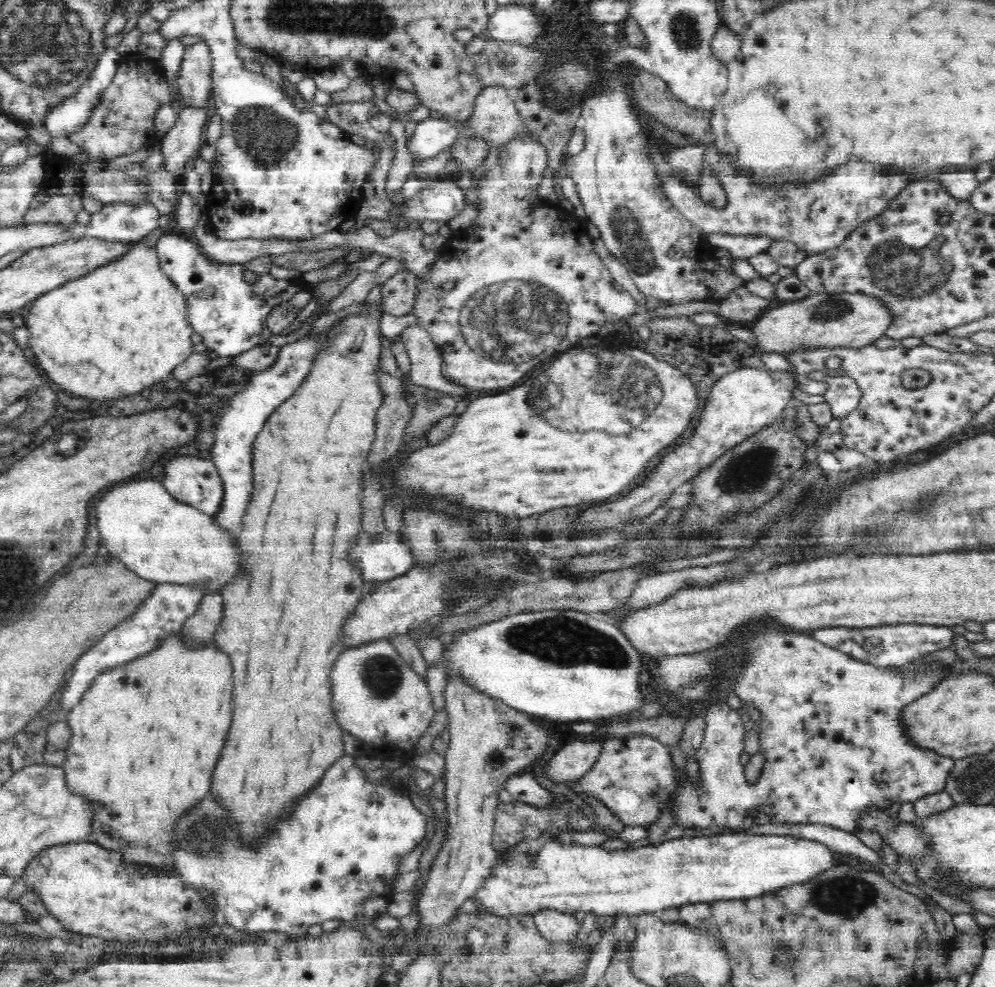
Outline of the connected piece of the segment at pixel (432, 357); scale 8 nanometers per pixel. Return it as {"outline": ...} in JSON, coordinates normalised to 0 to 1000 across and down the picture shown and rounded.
{"outline":[[[410,330],[404,338],[404,345],[413,365],[413,386],[426,393],[433,393],[440,397],[460,403],[462,399],[469,399],[468,392],[446,383],[444,379],[444,360],[436,345],[432,344],[430,335],[424,330]]]}

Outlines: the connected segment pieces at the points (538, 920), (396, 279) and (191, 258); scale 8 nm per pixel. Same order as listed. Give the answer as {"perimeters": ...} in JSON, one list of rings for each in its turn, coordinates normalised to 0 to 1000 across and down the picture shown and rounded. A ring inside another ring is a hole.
{"perimeters":[[[[553,920],[539,924],[536,933],[543,948],[553,954],[572,954],[584,941],[583,933],[578,928]]],[[[398,277],[383,292],[383,308],[386,316],[396,320],[412,318],[417,304],[420,281],[416,277]]],[[[165,235],[155,251],[161,262],[163,275],[169,279],[169,282],[173,283],[173,287],[187,301],[189,324],[195,331],[195,336],[201,339],[202,347],[209,356],[219,362],[232,362],[255,353],[261,344],[263,330],[265,330],[271,315],[280,308],[289,307],[295,297],[304,294],[307,290],[303,284],[286,285],[277,283],[272,278],[252,277],[251,279],[243,267],[217,266],[203,254],[203,248],[195,245],[195,242],[189,242],[189,240],[183,240],[183,238],[177,238],[174,235]]]]}

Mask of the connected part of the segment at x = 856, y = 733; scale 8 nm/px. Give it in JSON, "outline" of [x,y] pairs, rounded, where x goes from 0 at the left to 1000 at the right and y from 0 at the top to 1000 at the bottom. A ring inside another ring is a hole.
{"outline":[[[778,633],[762,635],[759,639],[754,639],[749,645],[746,645],[742,652],[734,652],[727,659],[732,660],[733,664],[738,662],[740,667],[736,667],[734,670],[735,683],[730,689],[724,687],[724,692],[726,690],[732,691],[732,697],[737,699],[746,711],[758,714],[764,720],[763,727],[766,728],[766,732],[764,732],[764,761],[769,768],[769,774],[759,794],[754,795],[750,791],[750,782],[748,782],[746,774],[743,773],[743,766],[746,766],[746,762],[750,762],[750,739],[747,737],[745,725],[739,720],[739,717],[732,715],[730,712],[718,712],[708,719],[710,738],[708,739],[707,751],[699,762],[699,769],[704,776],[701,794],[695,793],[691,786],[681,791],[681,781],[677,777],[672,757],[654,746],[635,745],[627,747],[626,750],[608,748],[605,752],[601,770],[598,771],[595,778],[584,789],[579,791],[577,806],[579,803],[581,805],[583,803],[595,805],[595,807],[609,816],[611,821],[617,824],[625,834],[631,837],[646,837],[649,839],[657,831],[661,831],[663,825],[672,823],[672,825],[678,827],[676,835],[687,839],[687,841],[689,839],[720,839],[720,837],[723,837],[726,841],[735,841],[736,844],[742,844],[762,842],[770,835],[830,835],[844,839],[844,841],[856,843],[862,840],[861,835],[864,834],[865,827],[870,822],[888,822],[899,813],[905,815],[910,813],[919,814],[920,811],[926,810],[931,804],[938,805],[950,797],[954,784],[960,775],[960,769],[948,767],[939,761],[927,760],[927,758],[919,756],[919,753],[915,753],[915,749],[911,748],[911,744],[908,744],[907,733],[904,732],[909,715],[913,715],[913,713],[923,709],[923,707],[935,701],[944,692],[942,683],[935,679],[924,680],[923,673],[927,672],[927,670],[911,672],[906,676],[882,676],[868,672],[860,668],[860,666],[854,666],[839,657],[834,657],[828,651],[822,650],[818,645],[810,643],[810,641],[786,639],[784,636],[781,636],[780,639]]]}

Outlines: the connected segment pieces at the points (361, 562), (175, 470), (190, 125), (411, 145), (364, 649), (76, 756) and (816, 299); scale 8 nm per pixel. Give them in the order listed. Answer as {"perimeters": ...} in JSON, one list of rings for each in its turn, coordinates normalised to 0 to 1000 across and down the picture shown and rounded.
{"perimeters":[[[[382,538],[375,543],[364,539],[352,559],[352,569],[362,574],[366,590],[385,591],[408,582],[418,571],[413,555],[401,539]]],[[[190,461],[171,464],[165,472],[165,483],[162,487],[177,507],[184,508],[201,519],[215,523],[222,514],[224,488],[212,465],[197,464],[197,462]]],[[[212,108],[206,109],[183,109],[179,116],[179,124],[169,132],[169,134],[161,141],[161,154],[165,158],[165,170],[167,173],[180,178],[193,164],[199,159],[200,153],[205,146],[203,134],[207,131],[207,124],[211,124],[209,112]]],[[[443,117],[420,123],[413,138],[408,141],[408,152],[414,160],[434,160],[446,150],[454,149],[461,140],[455,124]]],[[[390,647],[345,659],[336,670],[332,688],[333,719],[336,719],[337,732],[358,748],[372,750],[382,756],[396,754],[400,748],[412,748],[412,746],[416,748],[416,752],[420,752],[434,734],[437,721],[429,688],[424,688],[412,676],[410,670],[404,667]]],[[[179,642],[166,646],[160,650],[160,653],[152,659],[149,663],[141,667],[132,669],[131,671],[117,674],[114,678],[104,679],[90,694],[90,697],[82,704],[82,709],[71,717],[66,723],[66,730],[72,739],[72,748],[70,748],[70,758],[68,758],[68,768],[62,775],[64,783],[66,783],[66,796],[70,797],[70,801],[76,805],[82,805],[84,810],[90,810],[94,827],[91,828],[91,849],[96,850],[98,856],[109,860],[110,862],[119,862],[123,866],[124,873],[131,874],[133,877],[149,879],[153,883],[164,883],[164,887],[177,888],[174,875],[167,875],[167,871],[174,860],[172,855],[172,847],[174,846],[174,837],[176,831],[182,828],[187,821],[193,819],[195,813],[199,813],[201,809],[205,809],[207,802],[211,802],[211,792],[213,792],[213,782],[215,776],[221,768],[223,759],[227,752],[227,742],[231,738],[233,732],[233,715],[231,699],[235,697],[235,687],[233,687],[233,679],[231,668],[227,662],[219,659],[215,649],[211,649],[207,655],[203,656],[187,656],[187,651],[183,651],[183,647]]],[[[815,296],[806,304],[768,316],[758,325],[756,334],[764,358],[790,361],[796,356],[812,356],[822,352],[869,352],[890,338],[895,322],[890,307],[878,300]]]]}

